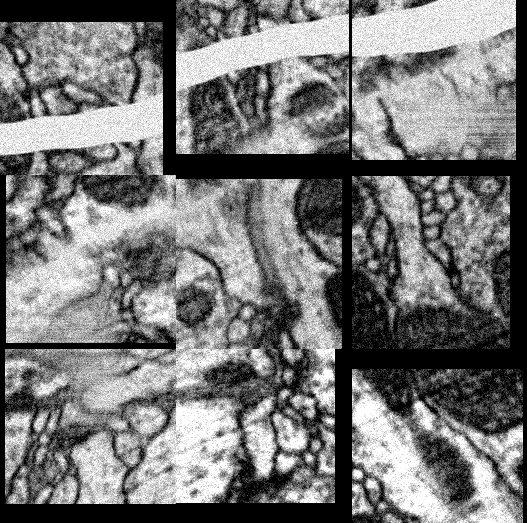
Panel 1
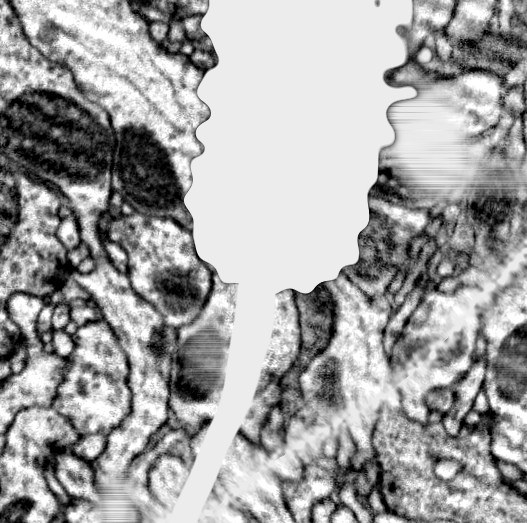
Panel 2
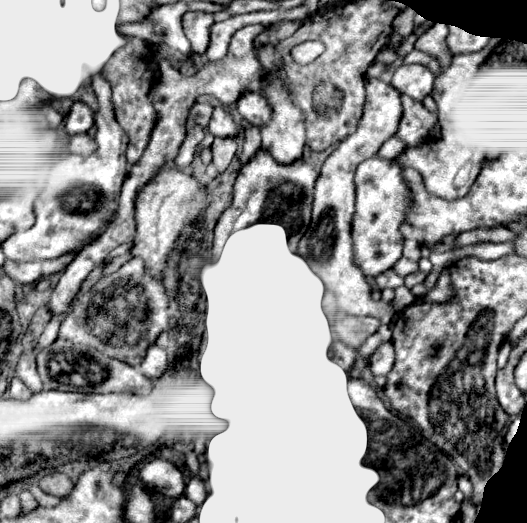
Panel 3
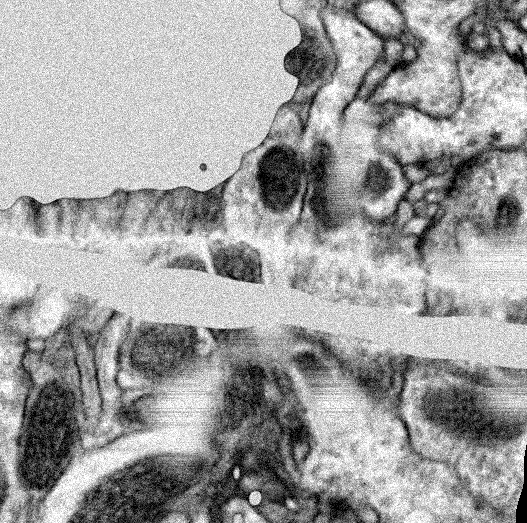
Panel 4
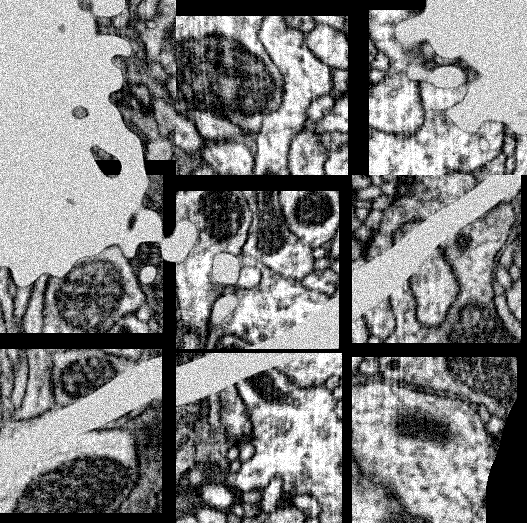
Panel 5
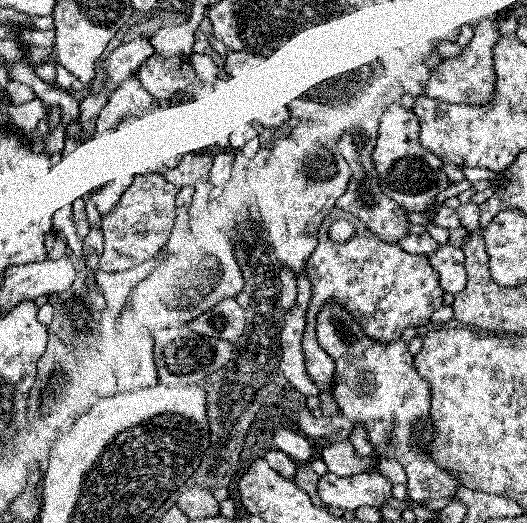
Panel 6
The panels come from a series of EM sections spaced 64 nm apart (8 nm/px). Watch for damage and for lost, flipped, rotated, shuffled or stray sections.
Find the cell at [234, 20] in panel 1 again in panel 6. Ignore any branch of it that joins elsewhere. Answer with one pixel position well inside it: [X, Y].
[221, 167]

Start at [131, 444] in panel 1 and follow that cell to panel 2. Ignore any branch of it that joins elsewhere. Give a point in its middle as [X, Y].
[444, 49]

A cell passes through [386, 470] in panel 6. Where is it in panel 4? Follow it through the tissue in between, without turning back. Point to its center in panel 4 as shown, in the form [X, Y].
[370, 518]

